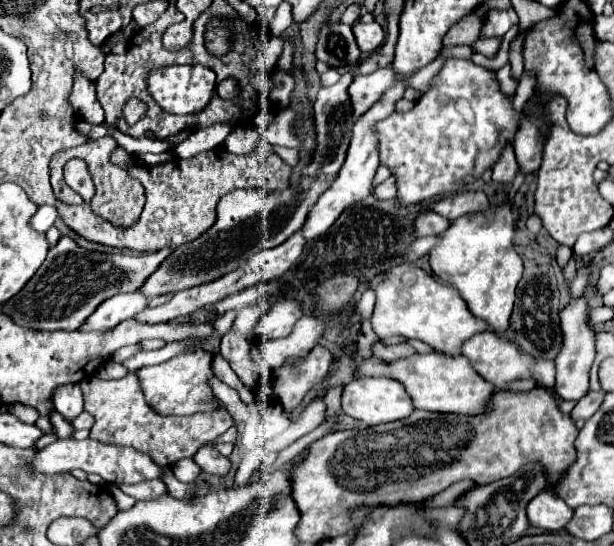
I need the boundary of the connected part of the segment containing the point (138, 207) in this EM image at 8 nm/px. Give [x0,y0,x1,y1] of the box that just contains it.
[49,137,145,227]

